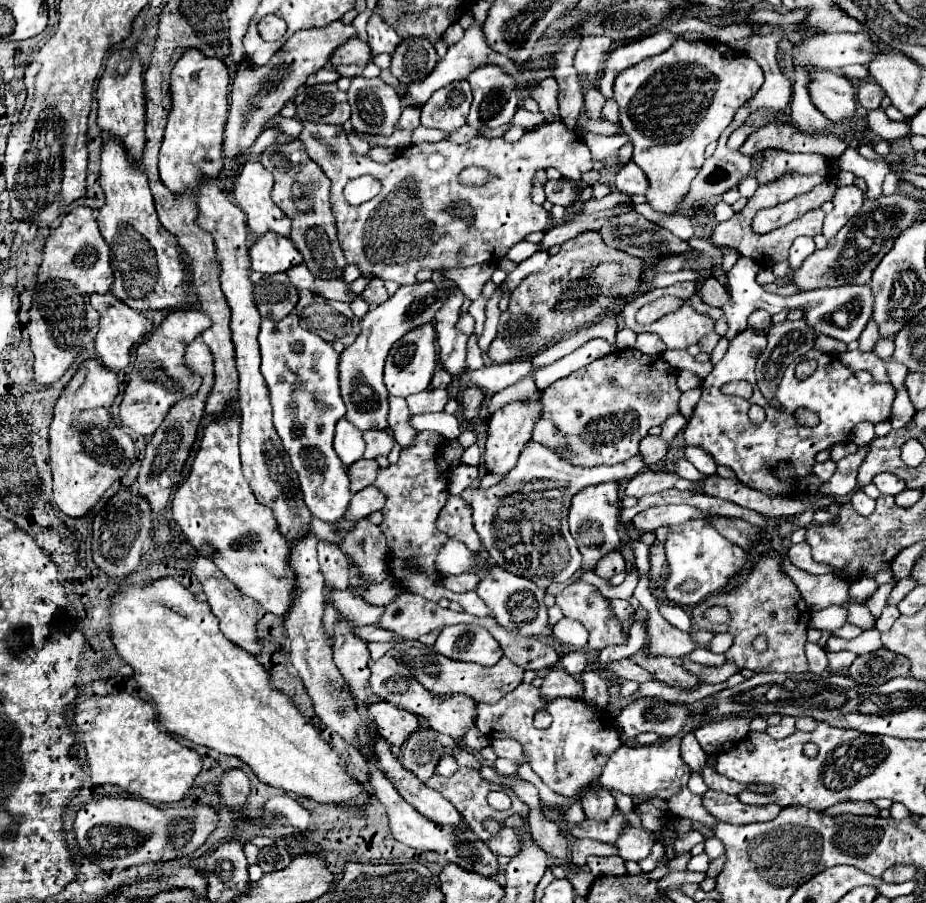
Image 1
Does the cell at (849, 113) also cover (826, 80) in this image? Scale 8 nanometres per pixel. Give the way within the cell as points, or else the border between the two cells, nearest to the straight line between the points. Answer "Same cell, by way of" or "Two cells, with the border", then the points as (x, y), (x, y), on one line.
Same cell, by way of (828, 95)

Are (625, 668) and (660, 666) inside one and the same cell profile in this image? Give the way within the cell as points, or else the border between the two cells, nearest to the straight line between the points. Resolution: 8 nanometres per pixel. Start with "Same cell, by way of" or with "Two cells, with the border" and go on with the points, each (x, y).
Two cells, with the border (630, 658), (631, 660), (634, 660), (637, 663), (637, 665), (641, 666), (643, 669), (653, 674), (654, 679)

